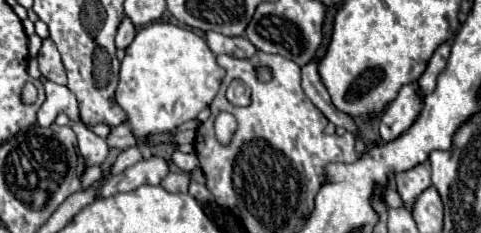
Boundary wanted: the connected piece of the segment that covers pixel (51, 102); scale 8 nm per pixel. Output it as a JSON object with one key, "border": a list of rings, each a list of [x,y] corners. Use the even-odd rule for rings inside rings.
{"border":[[[51,81],[45,83],[47,99],[39,107],[39,115],[59,115],[65,113],[71,119],[79,119],[79,107],[75,95],[65,85],[55,85]]]}

